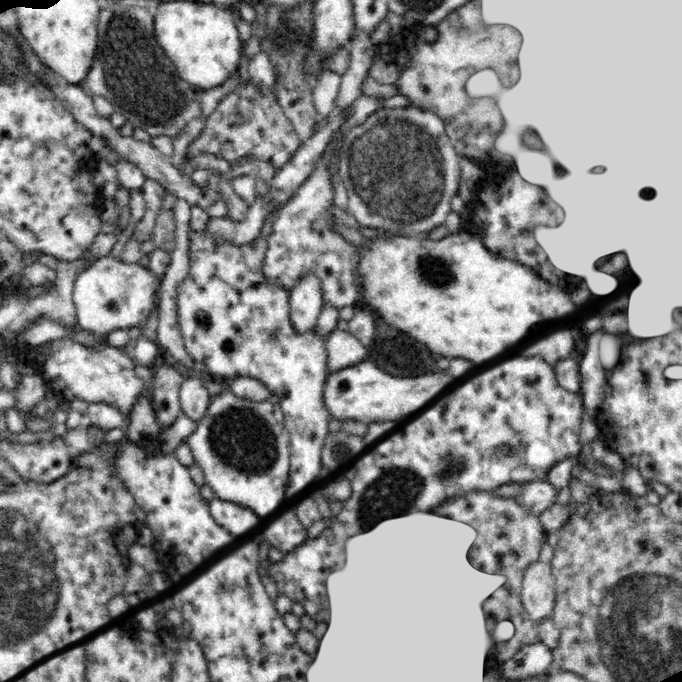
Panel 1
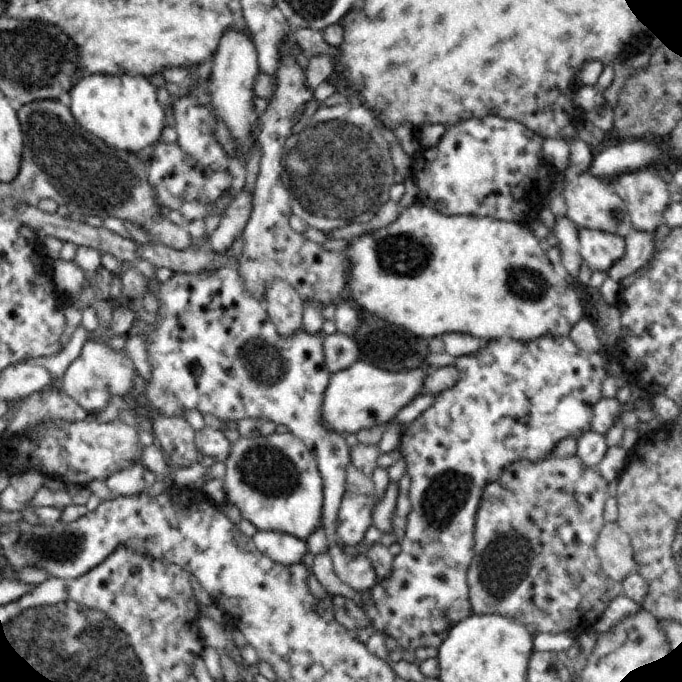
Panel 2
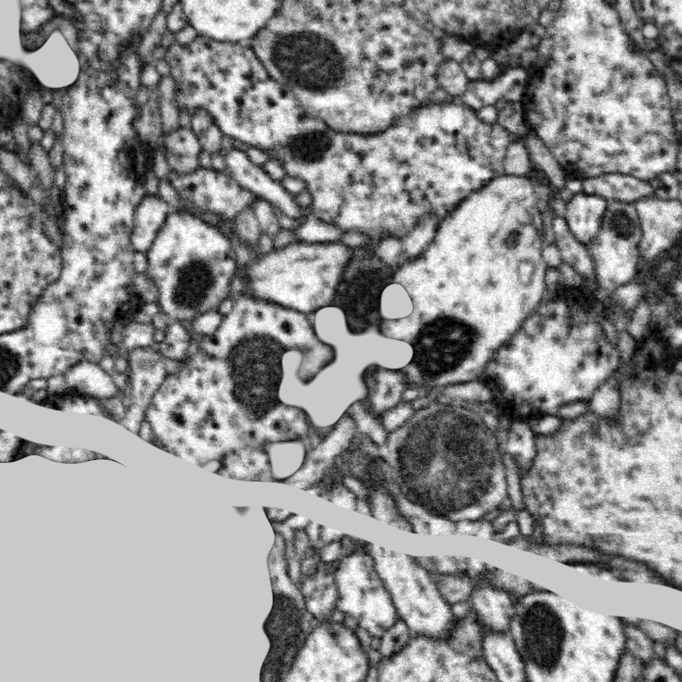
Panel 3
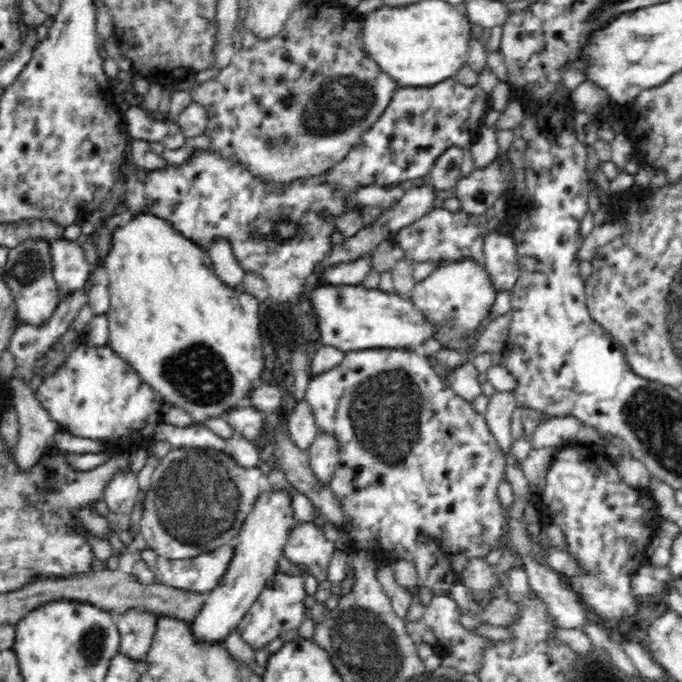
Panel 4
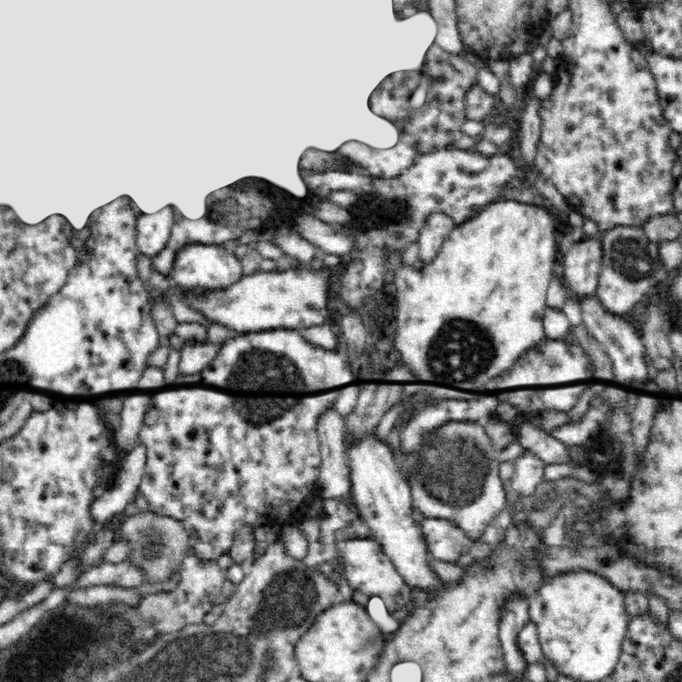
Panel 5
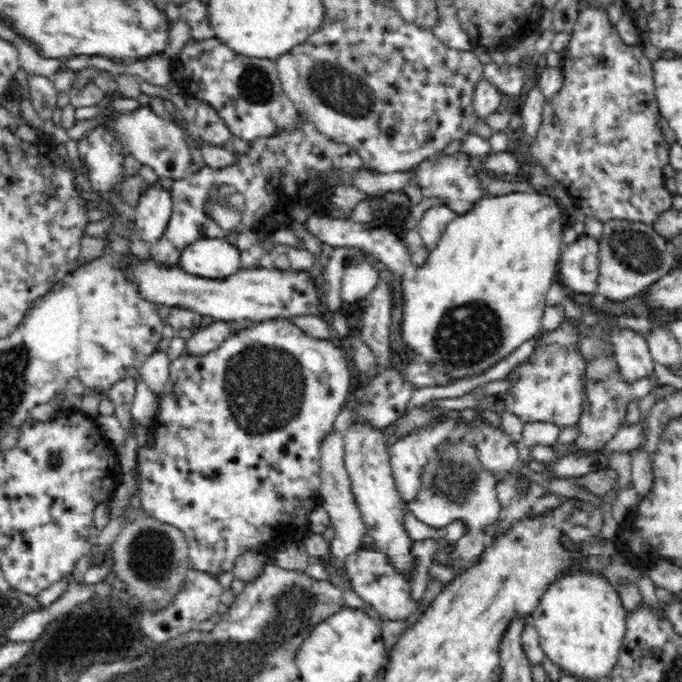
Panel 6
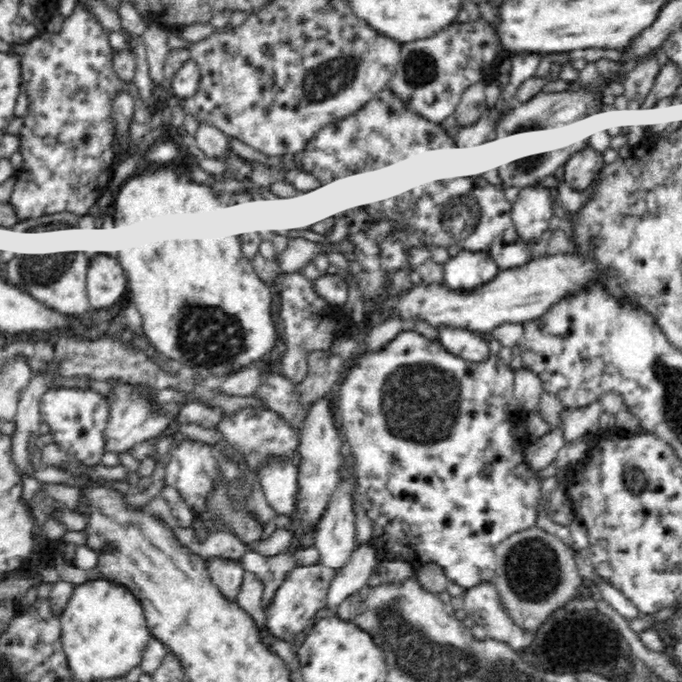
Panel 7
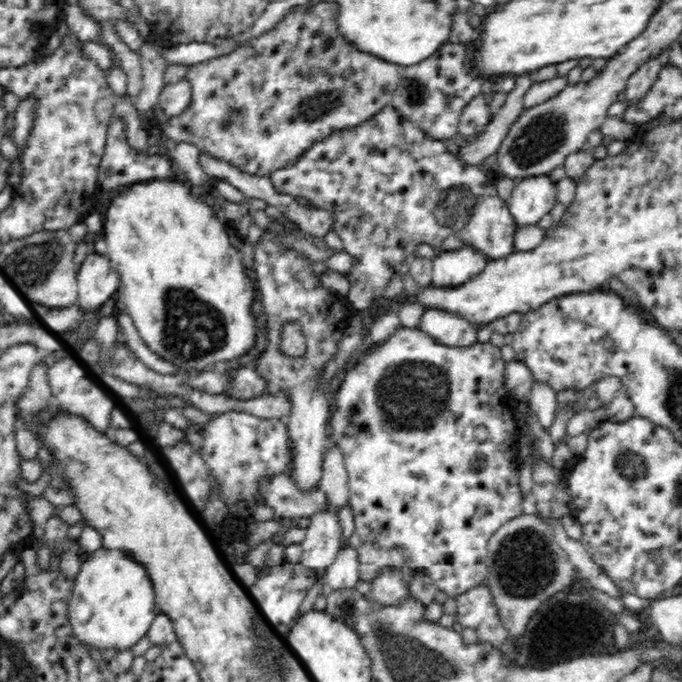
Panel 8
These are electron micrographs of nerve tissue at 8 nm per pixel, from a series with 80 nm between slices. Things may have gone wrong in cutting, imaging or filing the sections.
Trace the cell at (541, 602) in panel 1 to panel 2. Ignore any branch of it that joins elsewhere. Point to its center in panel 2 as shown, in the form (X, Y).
(615, 551)

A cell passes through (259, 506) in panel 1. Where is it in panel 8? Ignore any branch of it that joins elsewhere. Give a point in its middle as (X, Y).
(454, 268)

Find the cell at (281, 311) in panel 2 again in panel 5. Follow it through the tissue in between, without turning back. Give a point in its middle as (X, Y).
(333, 477)

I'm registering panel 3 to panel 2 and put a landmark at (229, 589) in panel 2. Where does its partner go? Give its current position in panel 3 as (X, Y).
(82, 227)

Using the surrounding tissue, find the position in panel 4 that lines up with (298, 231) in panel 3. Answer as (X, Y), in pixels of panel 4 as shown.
(350, 271)

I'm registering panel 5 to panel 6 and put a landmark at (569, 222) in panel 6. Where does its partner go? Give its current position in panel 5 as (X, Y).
(569, 230)

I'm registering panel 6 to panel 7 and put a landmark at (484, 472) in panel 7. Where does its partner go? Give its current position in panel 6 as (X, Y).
(199, 458)

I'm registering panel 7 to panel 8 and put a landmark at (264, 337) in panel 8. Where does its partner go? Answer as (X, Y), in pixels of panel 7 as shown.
(275, 339)

